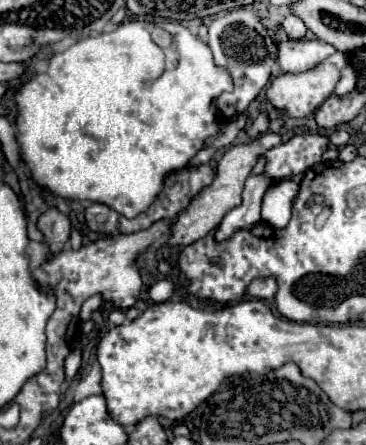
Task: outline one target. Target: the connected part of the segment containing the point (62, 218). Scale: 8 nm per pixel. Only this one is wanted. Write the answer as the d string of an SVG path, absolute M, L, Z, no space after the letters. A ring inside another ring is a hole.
M50 207L46 213L40 215L38 229L44 233L50 251L58 253L70 237L70 217L58 211L56 207Z

